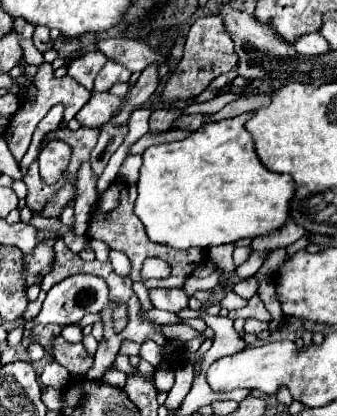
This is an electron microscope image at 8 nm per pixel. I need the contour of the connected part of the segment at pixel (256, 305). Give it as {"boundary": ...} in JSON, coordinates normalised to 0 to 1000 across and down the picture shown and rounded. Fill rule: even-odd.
{"boundary":[[[757,707],[751,716],[739,716],[739,726],[733,726],[727,740],[691,745],[691,750],[685,750],[685,764],[691,764],[691,769],[703,764],[763,764],[763,769],[798,774],[798,769],[804,769],[804,755],[786,745],[769,707]]]}

